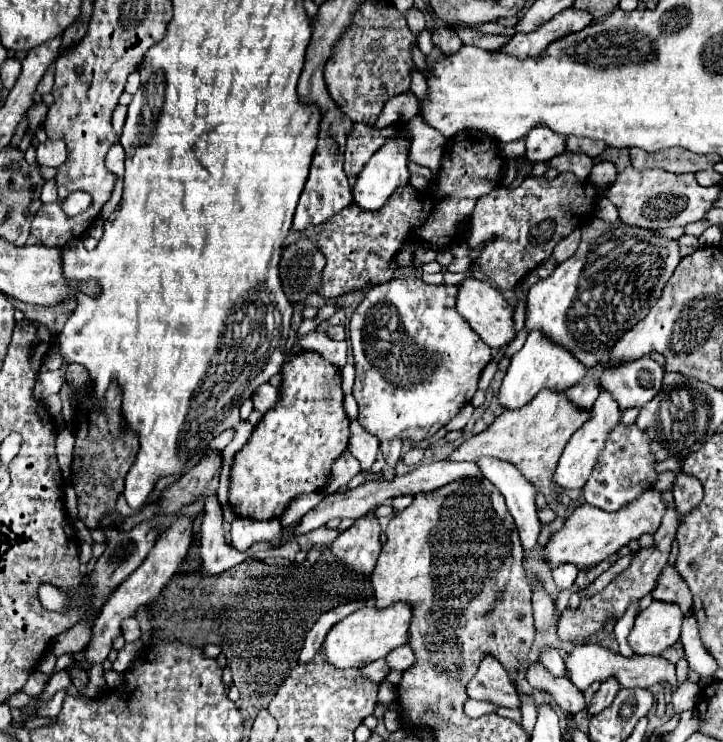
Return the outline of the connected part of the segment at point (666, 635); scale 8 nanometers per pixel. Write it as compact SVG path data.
M654 601L646 611L638 613L628 645L636 655L662 655L678 641L682 619L678 605Z

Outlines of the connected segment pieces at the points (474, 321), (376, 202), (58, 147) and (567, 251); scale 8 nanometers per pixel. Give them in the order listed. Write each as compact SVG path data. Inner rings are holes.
M468 277L460 283L460 291L458 291L458 301L456 301L456 309L458 313L470 323L470 327L480 335L480 339L490 345L492 349L502 349L504 345L508 345L514 337L516 337L516 329L514 329L514 309L508 303L508 299L504 297L502 291L498 291L496 287L488 285L486 281L478 281L474 277Z
M398 127L398 139L390 139L390 143L384 143L366 163L366 167L360 171L360 175L356 177L356 183L352 187L352 195L354 201L368 211L374 211L378 207L382 207L390 195L394 193L394 189L402 187L408 183L408 151L410 151L410 141L412 135L408 131L408 127Z
M52 139L38 143L36 153L38 153L38 163L42 167L60 167L68 155L66 143L64 141L52 141Z
M574 229L574 233L572 233L570 237L562 239L562 243L558 243L558 245L554 247L552 257L554 257L558 263L560 263L560 261L564 261L564 259L568 259L568 257L576 251L578 243L580 243L580 229Z

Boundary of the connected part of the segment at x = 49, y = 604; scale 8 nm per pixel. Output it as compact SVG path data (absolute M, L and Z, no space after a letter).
M44 585L40 589L40 601L42 601L42 605L46 609L58 609L58 611L62 611L66 607L62 591L58 591L58 587L52 587L52 585Z

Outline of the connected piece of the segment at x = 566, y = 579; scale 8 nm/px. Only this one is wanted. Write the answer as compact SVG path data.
M564 563L564 565L556 567L556 569L552 571L552 575L554 575L554 583L556 583L556 587L564 591L564 589L570 589L570 587L574 585L576 575L578 575L578 569L572 567L570 563Z

